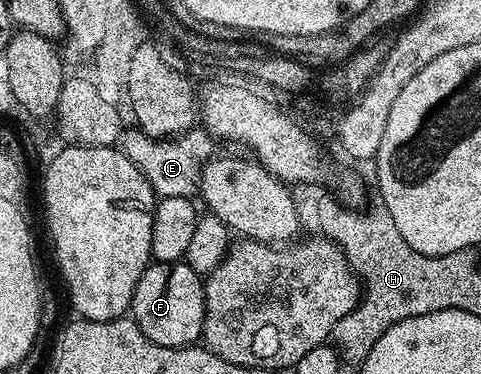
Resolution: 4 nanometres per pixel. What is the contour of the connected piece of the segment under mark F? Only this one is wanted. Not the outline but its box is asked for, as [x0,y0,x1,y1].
[131,263,205,348]

